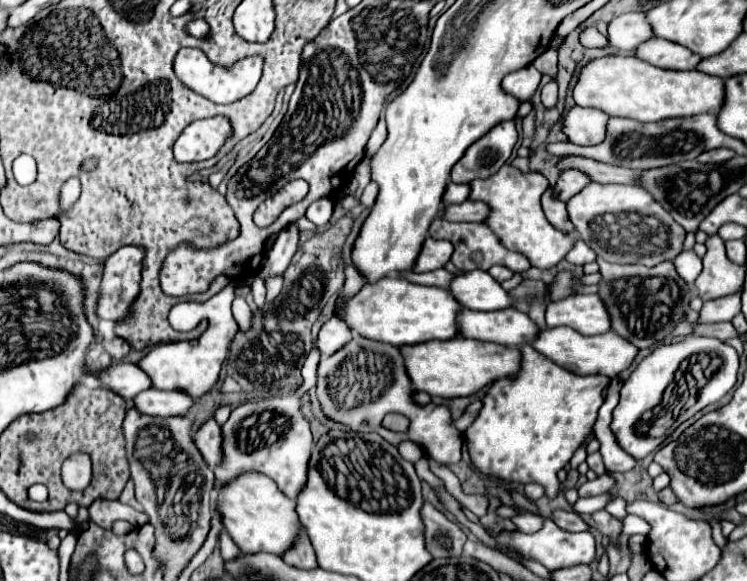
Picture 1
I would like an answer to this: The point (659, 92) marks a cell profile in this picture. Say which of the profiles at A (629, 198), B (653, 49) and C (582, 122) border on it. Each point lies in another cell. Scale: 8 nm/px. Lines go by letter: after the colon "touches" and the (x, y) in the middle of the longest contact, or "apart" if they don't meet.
A: apart
B: touches (660, 67)
C: touches (594, 108)

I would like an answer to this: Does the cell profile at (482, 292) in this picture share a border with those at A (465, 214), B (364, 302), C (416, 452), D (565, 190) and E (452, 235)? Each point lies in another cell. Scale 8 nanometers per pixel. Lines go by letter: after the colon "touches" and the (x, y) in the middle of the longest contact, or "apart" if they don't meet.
A: apart
B: touches (456, 298)
C: apart
D: apart
E: touches (472, 270)

